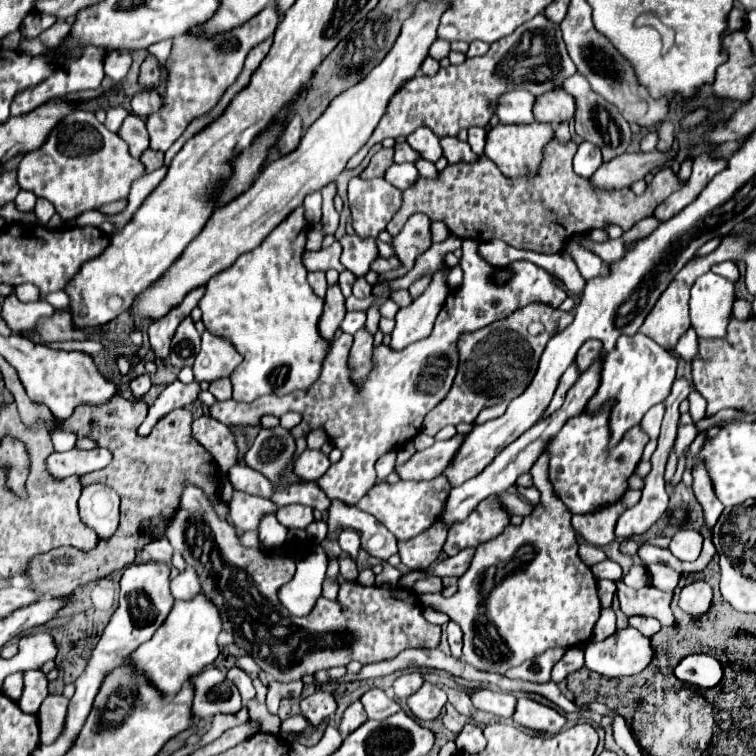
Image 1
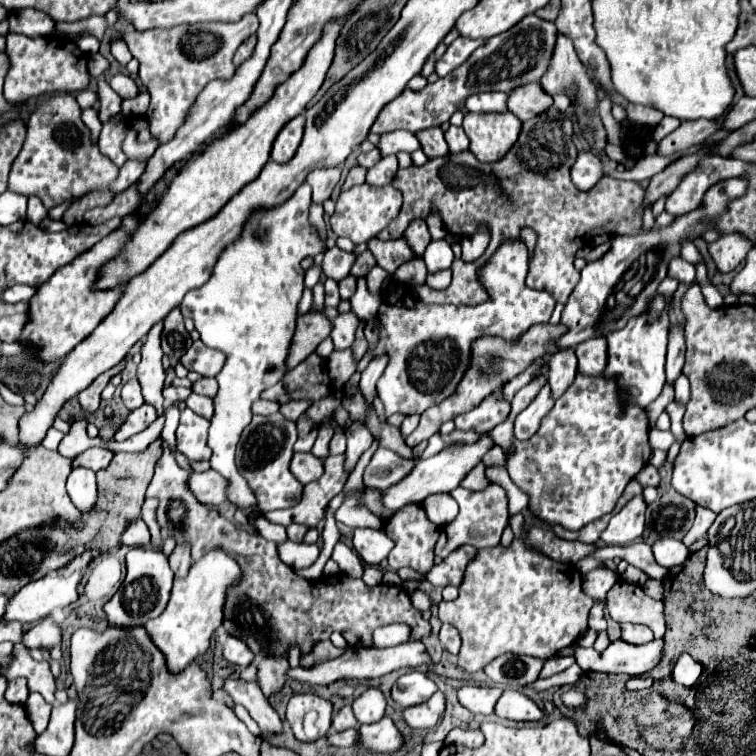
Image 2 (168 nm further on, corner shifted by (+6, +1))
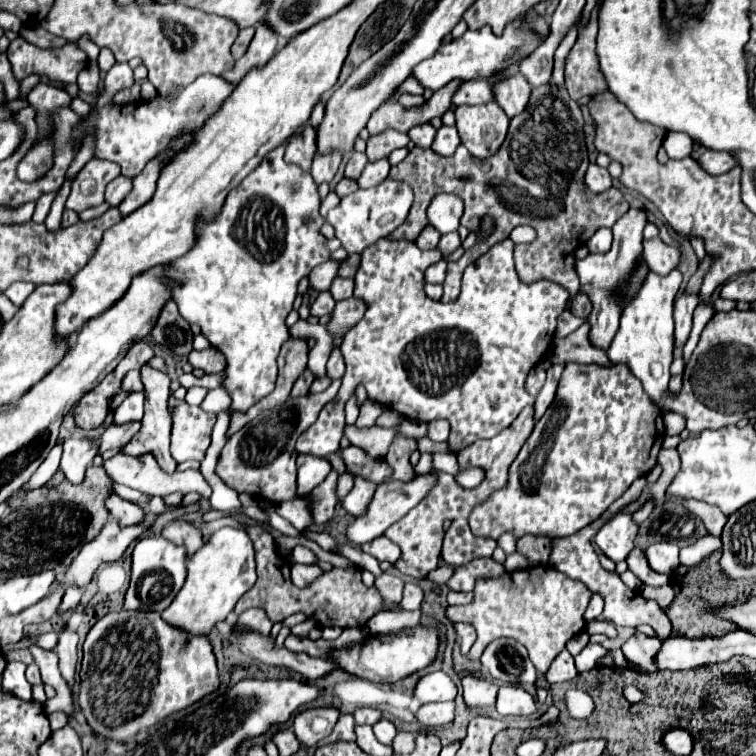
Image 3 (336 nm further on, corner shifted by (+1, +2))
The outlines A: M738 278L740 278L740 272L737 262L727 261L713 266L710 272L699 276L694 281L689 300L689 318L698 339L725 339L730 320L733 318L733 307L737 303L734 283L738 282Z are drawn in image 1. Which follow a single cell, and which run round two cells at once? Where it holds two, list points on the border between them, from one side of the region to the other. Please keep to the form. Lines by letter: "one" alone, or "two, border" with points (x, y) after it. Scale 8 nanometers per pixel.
A: two, border (710, 271), (721, 275), (733, 283)

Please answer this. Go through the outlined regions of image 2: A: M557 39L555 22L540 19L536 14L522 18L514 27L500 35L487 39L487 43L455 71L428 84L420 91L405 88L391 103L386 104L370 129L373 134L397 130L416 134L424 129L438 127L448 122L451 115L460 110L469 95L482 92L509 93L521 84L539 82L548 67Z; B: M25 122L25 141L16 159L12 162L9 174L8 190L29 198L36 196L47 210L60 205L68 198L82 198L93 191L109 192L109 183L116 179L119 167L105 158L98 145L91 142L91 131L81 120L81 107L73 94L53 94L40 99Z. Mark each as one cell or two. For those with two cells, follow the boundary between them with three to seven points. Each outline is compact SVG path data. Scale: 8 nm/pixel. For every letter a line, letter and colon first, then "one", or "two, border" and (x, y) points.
A: one
B: one

